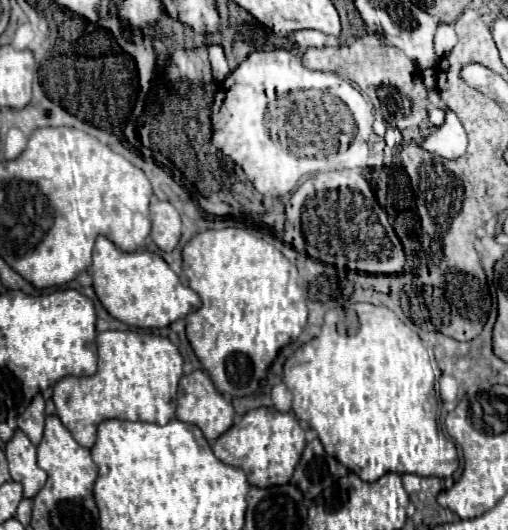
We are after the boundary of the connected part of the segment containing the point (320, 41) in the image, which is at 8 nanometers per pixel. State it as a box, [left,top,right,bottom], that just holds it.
[294,31,326,49]

